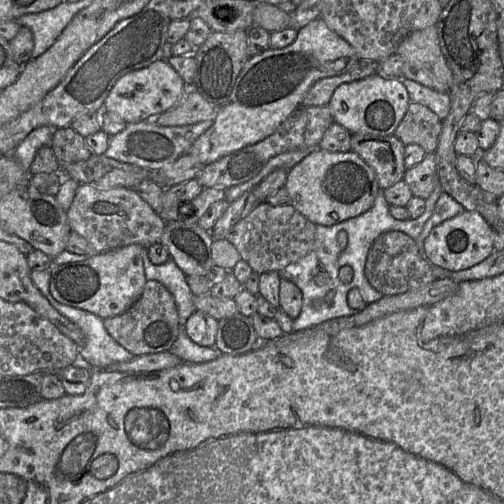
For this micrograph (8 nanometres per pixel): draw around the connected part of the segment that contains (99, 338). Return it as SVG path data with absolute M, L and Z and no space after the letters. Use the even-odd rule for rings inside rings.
M49 268L41 272L31 272L31 279L39 291L47 298L50 305L61 315L76 324L83 333L84 342L79 351L80 363L88 366L92 370L105 370L116 363L128 362L135 357L111 337L105 329L104 320L102 318L88 311L61 304L52 297L49 291Z

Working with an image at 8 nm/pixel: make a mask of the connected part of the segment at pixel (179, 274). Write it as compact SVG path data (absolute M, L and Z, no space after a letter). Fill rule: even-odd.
M143 248L142 259L146 279L158 281L169 290L174 297L181 320L185 321L196 309L194 295L184 272L172 259L161 265L154 265L147 255L146 248Z

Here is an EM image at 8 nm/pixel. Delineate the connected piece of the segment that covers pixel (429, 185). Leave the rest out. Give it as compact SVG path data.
M426 153L420 163L407 169L403 181L414 197L427 199L438 184L436 153Z

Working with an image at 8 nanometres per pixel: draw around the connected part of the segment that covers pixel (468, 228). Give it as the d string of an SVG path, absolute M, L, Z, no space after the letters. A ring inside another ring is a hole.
M465 210L431 230L424 241L423 256L444 270L461 271L482 262L493 251L493 229L479 213Z

